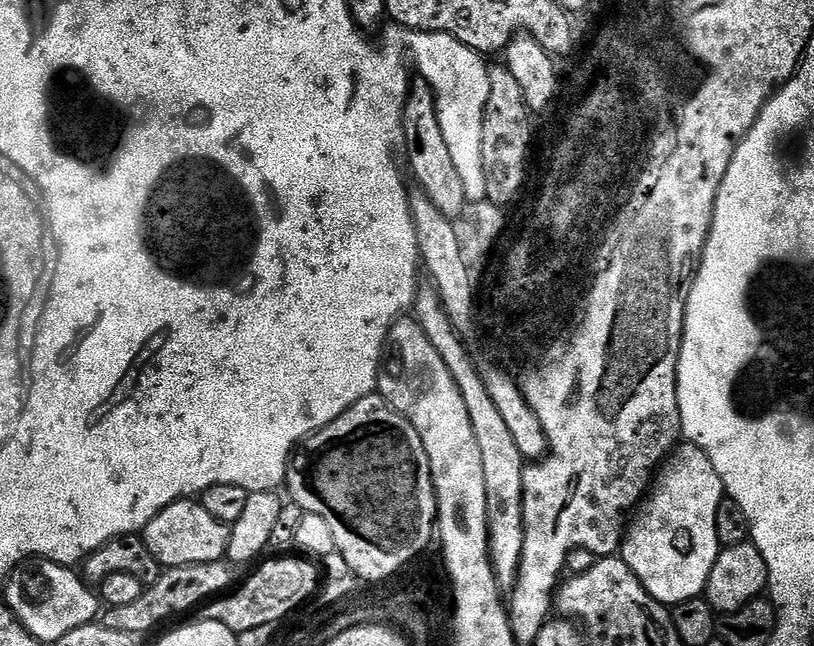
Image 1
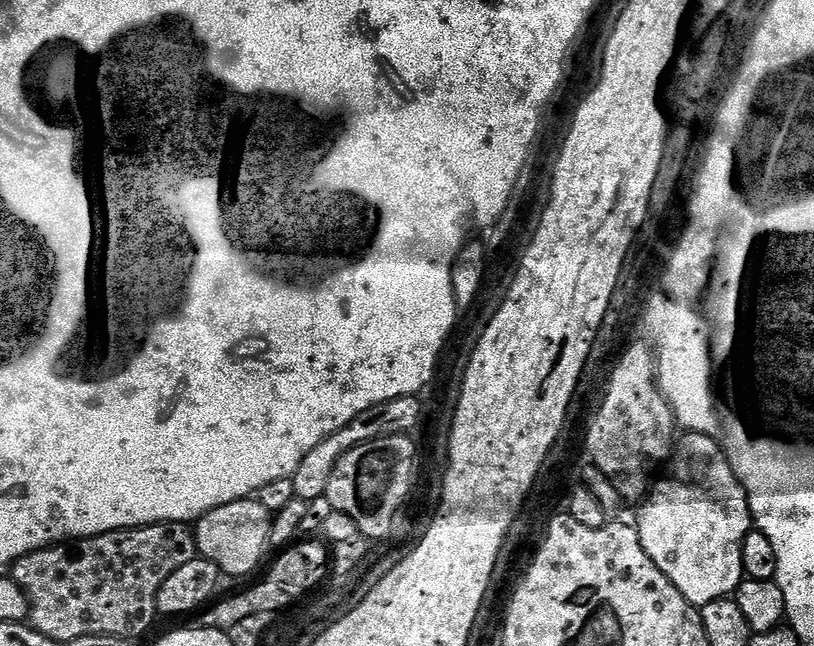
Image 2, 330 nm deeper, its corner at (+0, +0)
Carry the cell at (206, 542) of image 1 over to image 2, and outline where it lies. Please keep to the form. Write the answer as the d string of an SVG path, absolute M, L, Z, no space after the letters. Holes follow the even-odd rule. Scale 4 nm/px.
M255 498L235 500L229 504L218 506L195 521L197 553L203 559L214 562L214 566L218 566L225 577L248 576L259 566L260 559L264 556L264 550L268 548L268 534L272 529L272 517L273 513L268 512L266 506L259 504Z

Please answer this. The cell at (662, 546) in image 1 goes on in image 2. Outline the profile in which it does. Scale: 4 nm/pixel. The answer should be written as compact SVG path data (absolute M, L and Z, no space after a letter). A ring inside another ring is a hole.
M708 446L700 452L701 460L692 468L692 481L657 479L651 485L639 505L640 517L634 520L634 527L646 554L670 578L670 582L690 603L703 606L731 597L741 580L745 579L742 566L742 542L748 532L753 531L754 517L748 508L748 495L740 485L731 468L721 459L719 447Z

